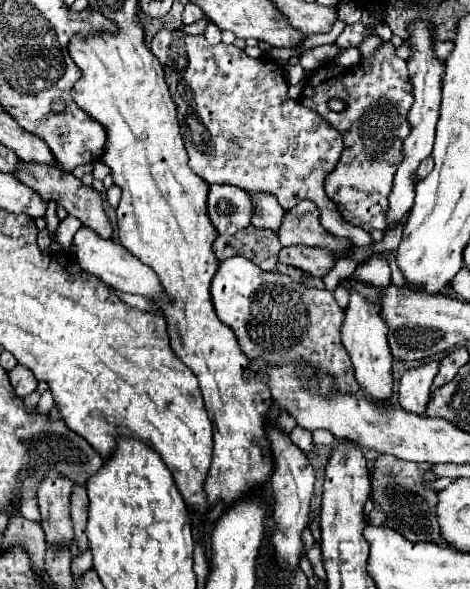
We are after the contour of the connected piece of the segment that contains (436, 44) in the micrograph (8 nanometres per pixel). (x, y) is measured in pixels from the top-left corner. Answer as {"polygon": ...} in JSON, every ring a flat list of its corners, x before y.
{"polygon":[[433,40,433,54,439,62,445,60,445,56,449,56,449,50,453,50,453,42,439,42,439,40]]}

